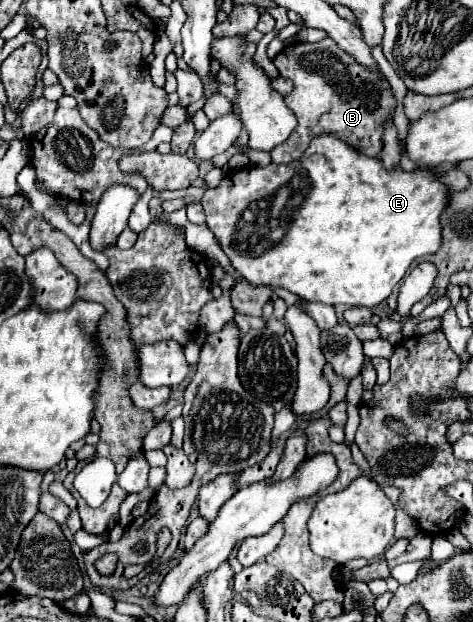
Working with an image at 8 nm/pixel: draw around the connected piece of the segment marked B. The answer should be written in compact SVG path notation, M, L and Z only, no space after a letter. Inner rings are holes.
M324 38L314 44L288 44L280 54L274 56L272 62L278 68L280 76L290 78L294 84L292 92L286 96L286 104L298 118L298 126L288 136L288 140L270 152L274 164L290 164L292 160L300 160L310 140L320 134L332 134L340 140L346 140L346 144L370 158L376 158L376 154L380 154L384 120L392 118L396 108L396 100L388 82L380 80L376 72L356 64L356 60L342 52L332 38ZM338 62L346 70L342 76L344 80L334 80Z

